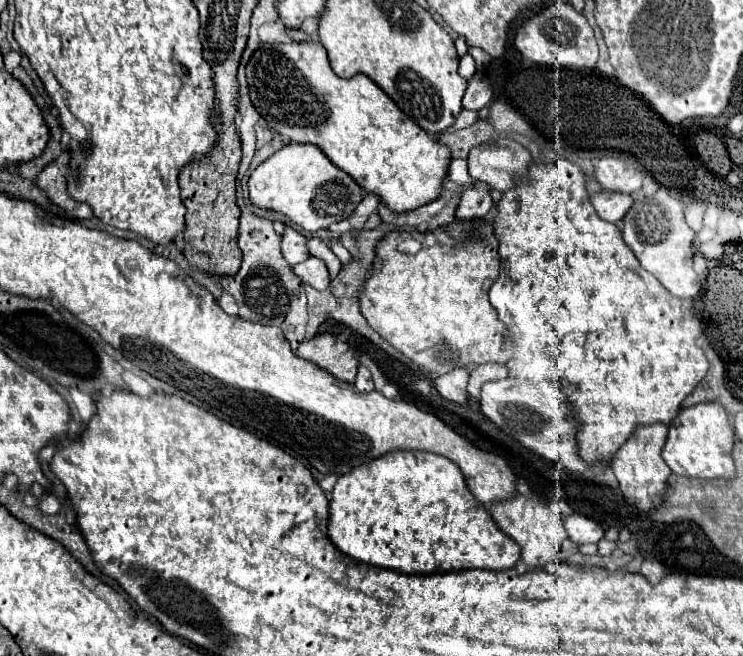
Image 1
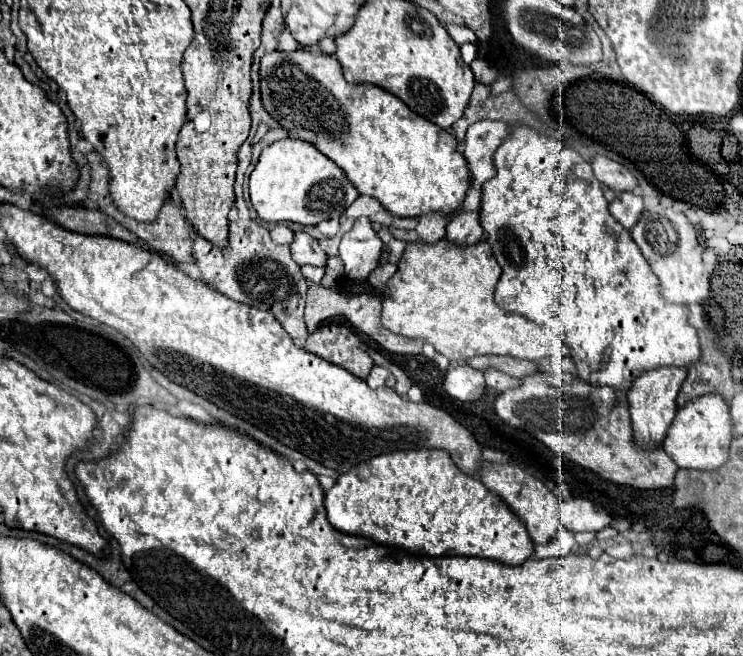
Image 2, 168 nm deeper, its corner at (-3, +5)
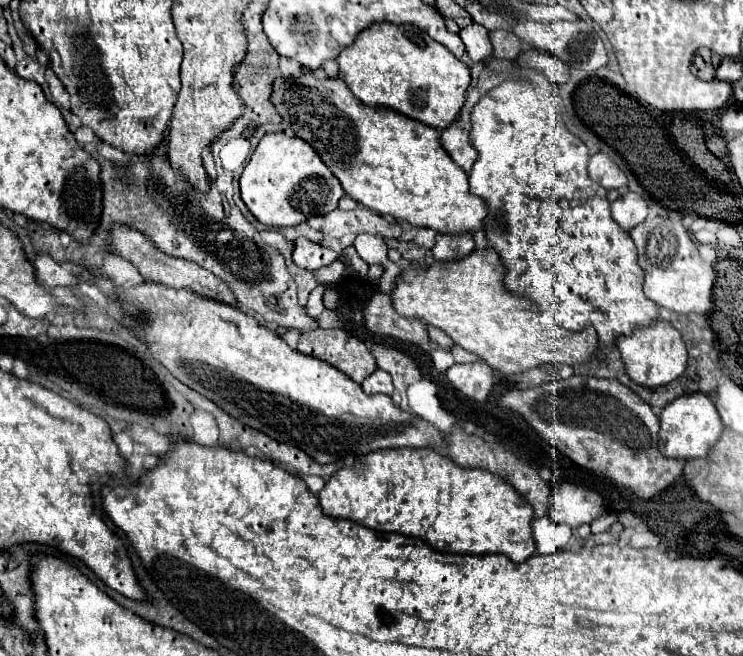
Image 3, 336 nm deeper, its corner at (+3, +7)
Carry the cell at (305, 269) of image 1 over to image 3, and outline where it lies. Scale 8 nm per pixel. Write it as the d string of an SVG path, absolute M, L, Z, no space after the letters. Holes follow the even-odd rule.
M335 260L335 262L333 262L333 264L329 264L327 268L319 268L319 270L313 270L311 274L313 274L317 280L321 280L323 284L333 284L333 282L341 280L343 272L345 272L345 266L343 266L343 262Z

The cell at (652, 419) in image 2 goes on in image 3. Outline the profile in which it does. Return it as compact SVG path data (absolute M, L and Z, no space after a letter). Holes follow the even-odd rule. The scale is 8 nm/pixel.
M659 320L657 324L653 324L653 328L639 328L639 332L623 336L617 348L621 352L627 376L647 390L657 390L677 380L687 368L687 350L681 340L681 334L667 320Z

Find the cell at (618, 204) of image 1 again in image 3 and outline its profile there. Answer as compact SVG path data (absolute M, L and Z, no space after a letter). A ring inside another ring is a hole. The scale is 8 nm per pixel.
M631 190L623 192L615 202L611 202L611 214L617 220L617 224L629 232L637 224L641 224L647 218L647 200Z

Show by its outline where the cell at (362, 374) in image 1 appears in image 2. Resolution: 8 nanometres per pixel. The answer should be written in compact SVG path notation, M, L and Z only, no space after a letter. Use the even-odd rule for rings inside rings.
M373 366L371 374L367 376L367 386L369 388L381 388L381 386L395 386L395 378L387 368L381 366Z

